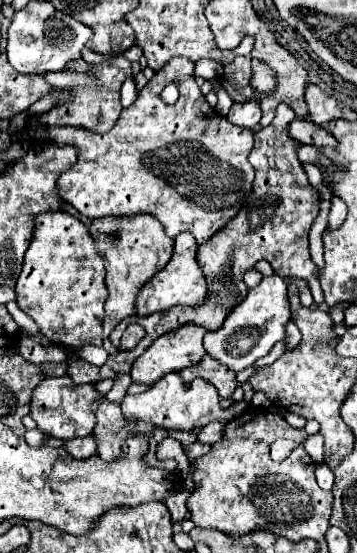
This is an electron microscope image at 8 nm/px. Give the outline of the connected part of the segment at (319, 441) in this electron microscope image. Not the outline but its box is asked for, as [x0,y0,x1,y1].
[306,434,324,464]

